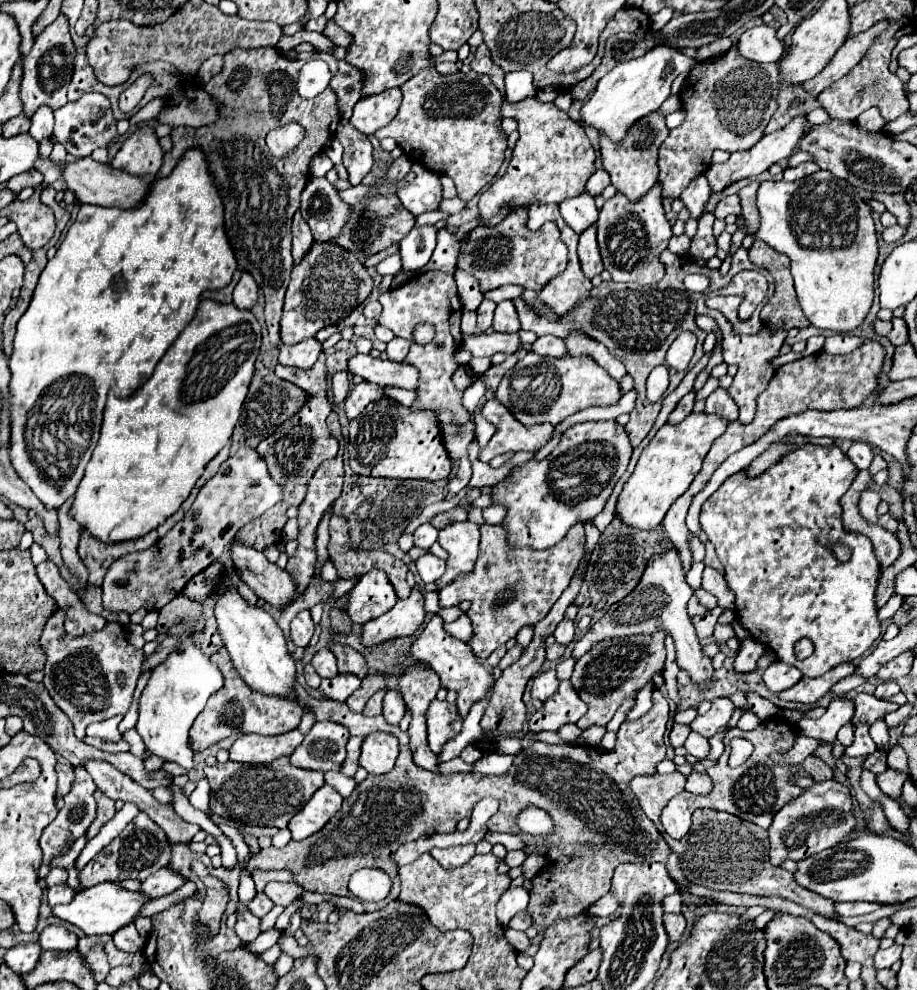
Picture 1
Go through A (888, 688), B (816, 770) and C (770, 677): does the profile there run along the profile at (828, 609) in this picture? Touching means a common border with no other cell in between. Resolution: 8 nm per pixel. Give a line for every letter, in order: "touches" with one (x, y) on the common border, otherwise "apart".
A: apart
B: apart
C: touches (790, 664)

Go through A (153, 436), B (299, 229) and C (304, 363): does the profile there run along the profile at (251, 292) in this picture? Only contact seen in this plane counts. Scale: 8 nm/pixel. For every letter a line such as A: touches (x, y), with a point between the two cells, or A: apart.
A: touches (239, 307)
B: apart
C: apart

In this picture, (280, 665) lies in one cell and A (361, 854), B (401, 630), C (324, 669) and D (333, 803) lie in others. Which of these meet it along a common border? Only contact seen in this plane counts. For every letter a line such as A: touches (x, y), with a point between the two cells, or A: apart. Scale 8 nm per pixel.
A: touches (292, 691)
B: apart
C: apart
D: apart

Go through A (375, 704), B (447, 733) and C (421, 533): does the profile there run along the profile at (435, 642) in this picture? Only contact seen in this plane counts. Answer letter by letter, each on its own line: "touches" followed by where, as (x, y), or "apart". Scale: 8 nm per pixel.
A: apart
B: touches (457, 711)
C: apart

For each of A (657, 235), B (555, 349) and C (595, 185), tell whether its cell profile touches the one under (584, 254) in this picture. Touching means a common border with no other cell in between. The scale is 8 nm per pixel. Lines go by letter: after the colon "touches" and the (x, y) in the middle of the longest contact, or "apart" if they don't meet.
A: touches (598, 248)
B: apart
C: apart

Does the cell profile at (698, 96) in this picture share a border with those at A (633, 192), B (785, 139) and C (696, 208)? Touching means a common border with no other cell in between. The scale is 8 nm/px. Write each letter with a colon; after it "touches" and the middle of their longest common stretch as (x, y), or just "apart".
A: touches (657, 156)
B: touches (750, 147)
C: touches (691, 182)

